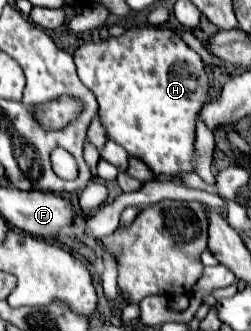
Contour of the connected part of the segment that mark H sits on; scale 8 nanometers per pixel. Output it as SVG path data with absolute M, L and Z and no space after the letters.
M134 28L118 38L82 44L74 52L74 64L82 84L88 86L98 98L98 116L108 140L120 144L130 156L142 160L154 176L194 172L192 160L196 158L196 116L206 102L208 78L202 68L202 58L190 50L179 35L168 28Z

